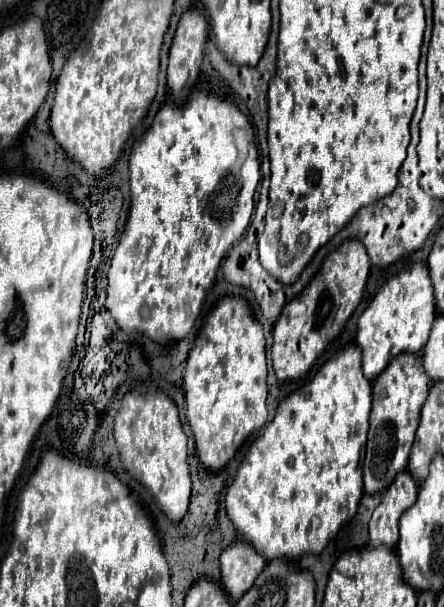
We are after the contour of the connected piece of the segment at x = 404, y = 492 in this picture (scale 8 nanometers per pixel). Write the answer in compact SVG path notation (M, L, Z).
M400 472L392 486L382 494L380 506L370 518L370 544L396 548L398 544L398 520L418 496L418 484L408 472Z

